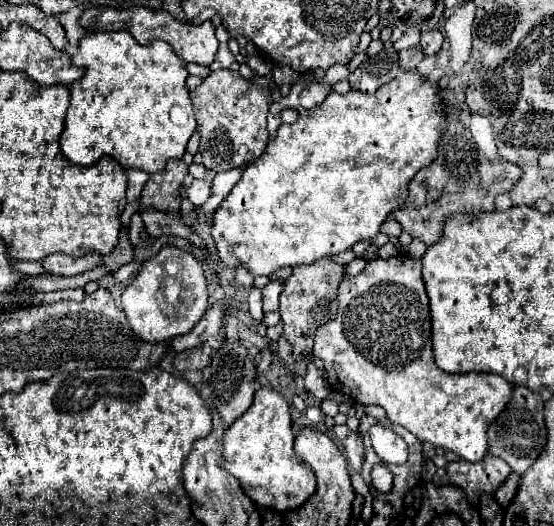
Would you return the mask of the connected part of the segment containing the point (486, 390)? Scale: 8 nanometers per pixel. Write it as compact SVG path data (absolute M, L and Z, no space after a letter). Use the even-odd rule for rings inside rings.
M403 254L387 260L369 260L363 272L357 276L345 276L337 296L337 316L317 328L313 346L313 356L325 362L327 382L331 388L351 396L359 404L383 406L393 424L407 428L421 442L441 446L463 460L481 462L487 454L487 428L511 400L513 384L497 374L447 374L435 364L431 352L429 298L421 274L421 260Z

